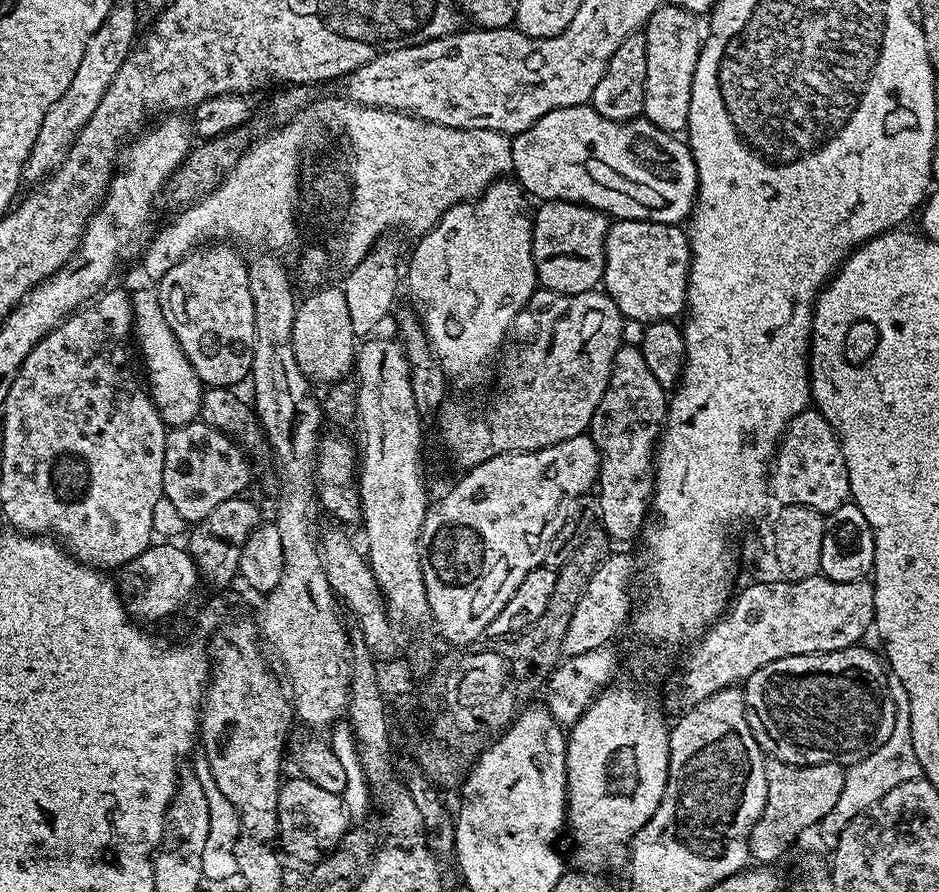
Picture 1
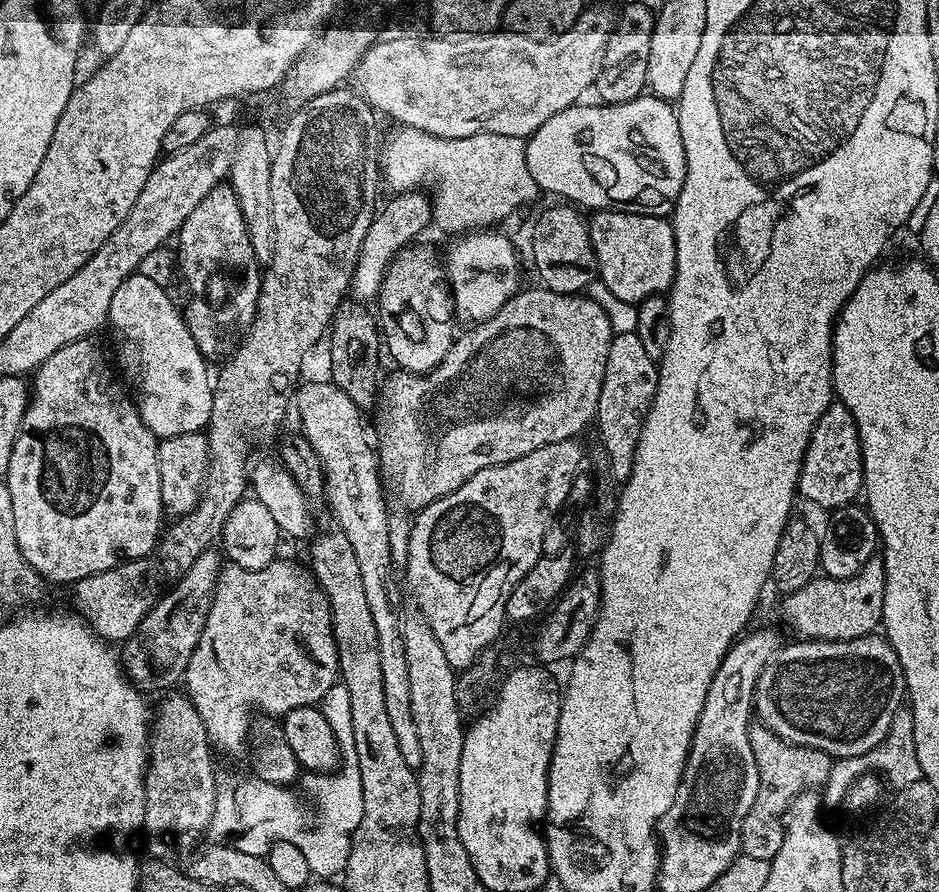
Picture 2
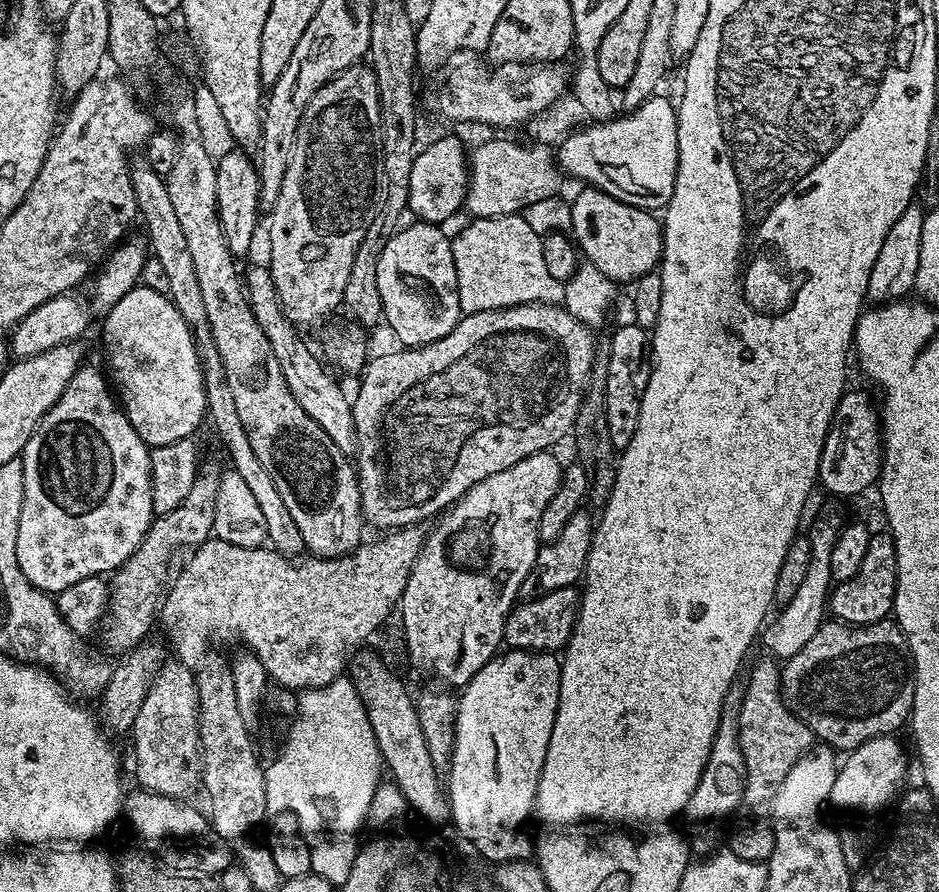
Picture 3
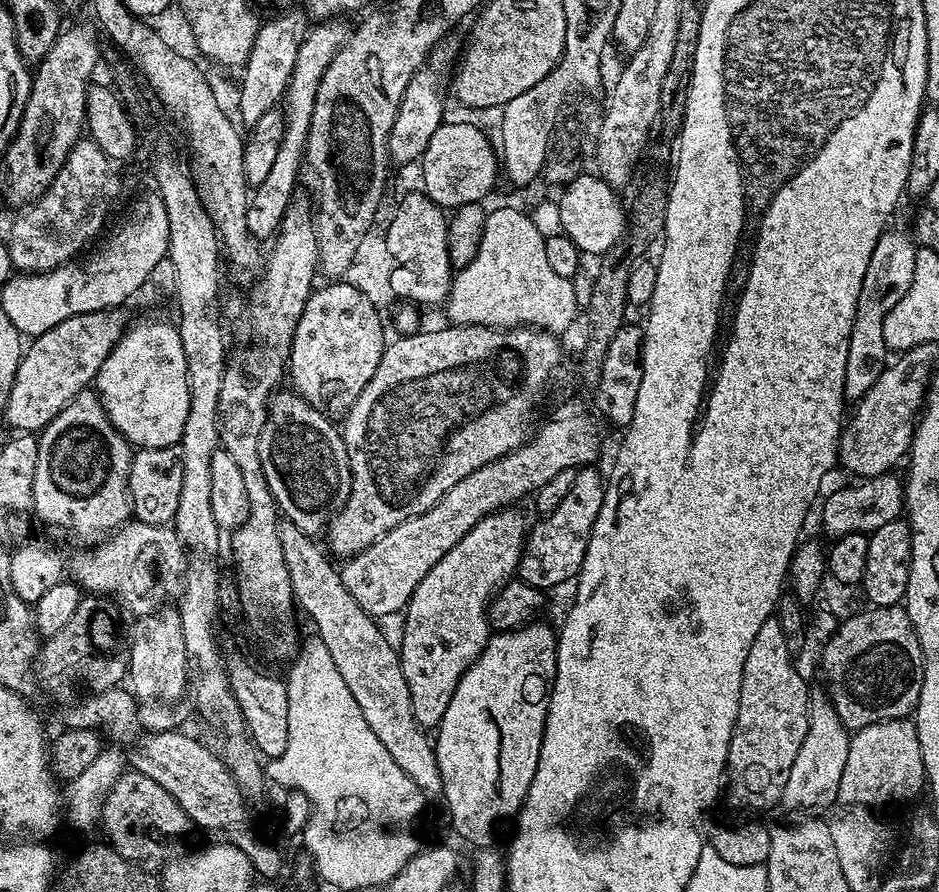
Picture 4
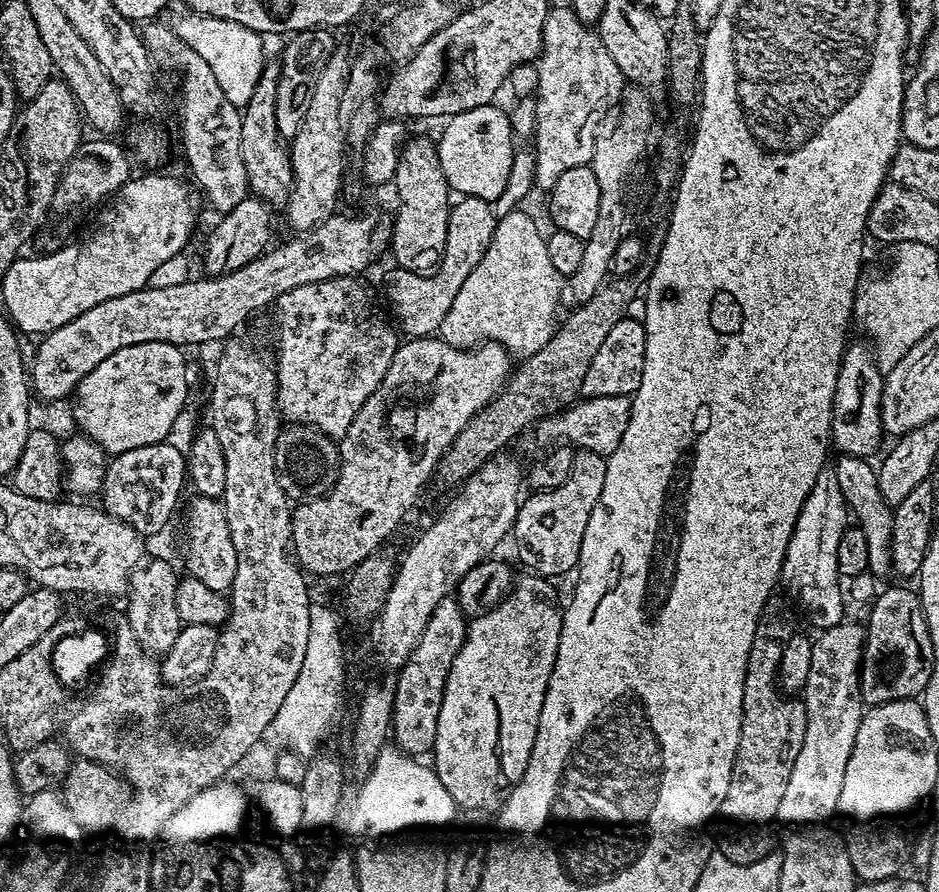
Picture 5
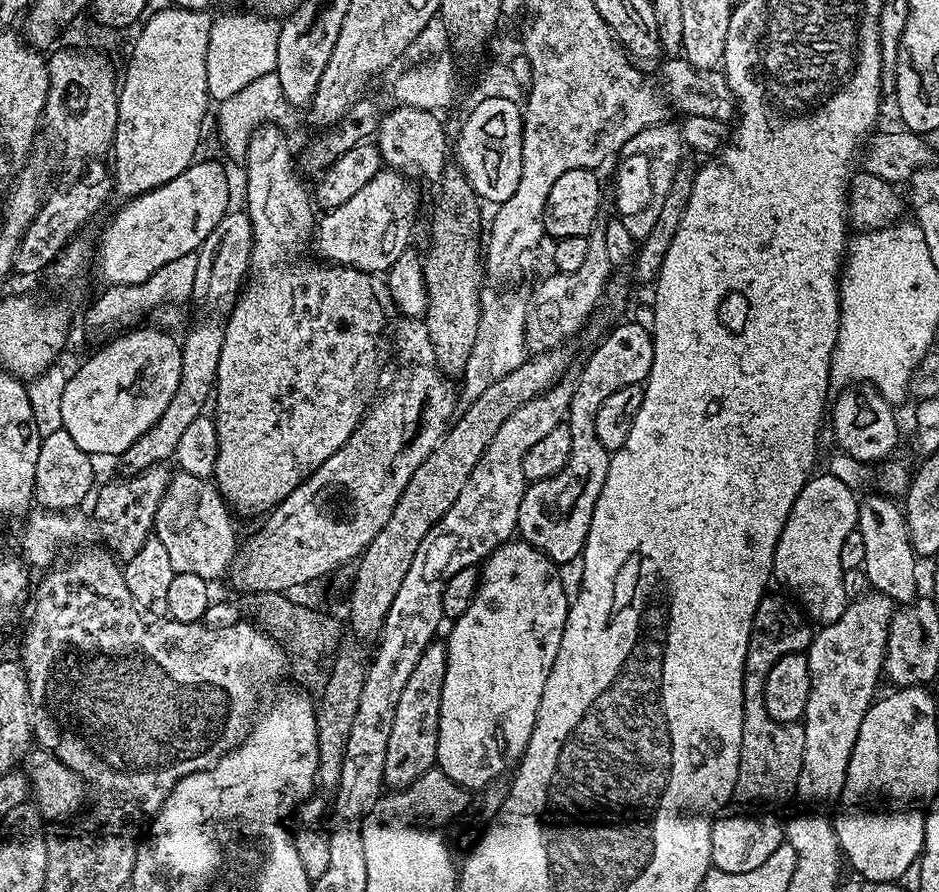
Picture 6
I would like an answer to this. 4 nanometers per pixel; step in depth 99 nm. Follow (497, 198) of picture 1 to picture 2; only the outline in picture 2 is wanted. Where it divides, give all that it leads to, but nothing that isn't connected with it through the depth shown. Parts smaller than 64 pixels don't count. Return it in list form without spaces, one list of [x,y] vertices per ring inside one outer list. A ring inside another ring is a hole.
[[[473,230],[467,234],[461,235],[460,240],[448,252],[446,256],[446,275],[452,290],[452,303],[457,317],[468,322],[479,322],[489,320],[511,296],[516,295],[520,284],[520,264],[516,261],[516,248],[500,233],[500,230]]]

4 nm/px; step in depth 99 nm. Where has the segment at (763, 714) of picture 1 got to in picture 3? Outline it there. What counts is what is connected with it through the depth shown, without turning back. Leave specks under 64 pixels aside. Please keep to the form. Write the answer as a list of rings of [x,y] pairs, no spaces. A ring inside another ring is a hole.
[[[891,619],[863,626],[825,622],[798,654],[783,661],[780,687],[788,707],[811,730],[813,737],[821,745],[847,754],[874,738],[895,733],[895,728],[903,724],[905,727],[912,715],[916,677],[902,630]]]

